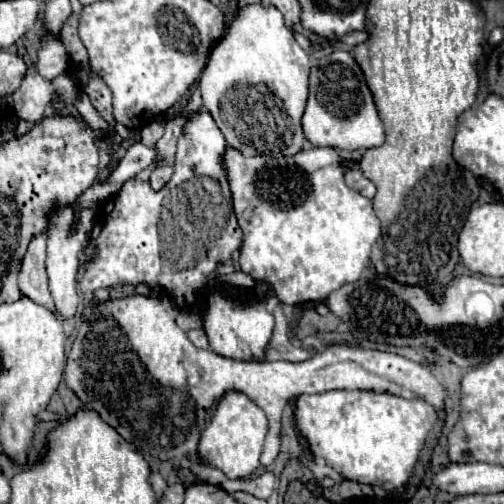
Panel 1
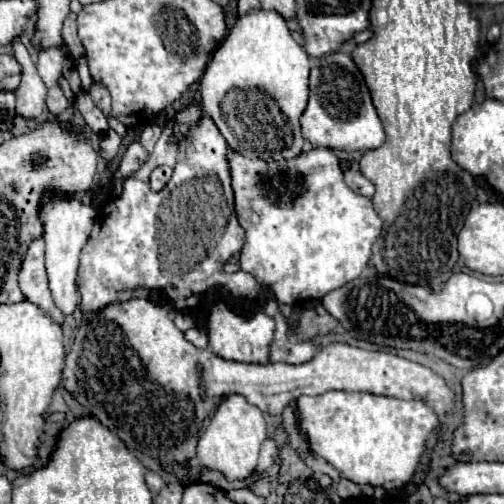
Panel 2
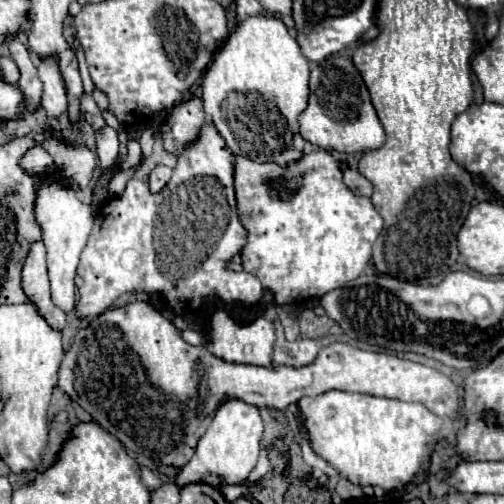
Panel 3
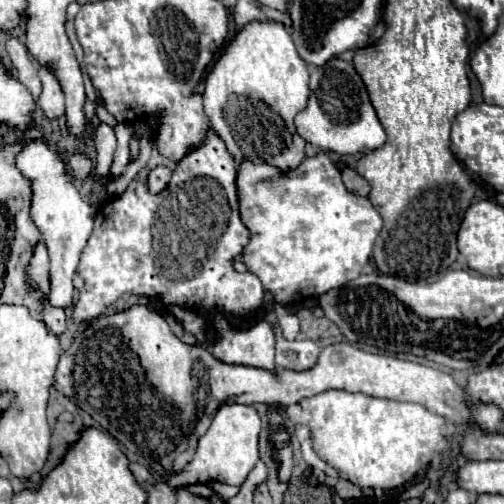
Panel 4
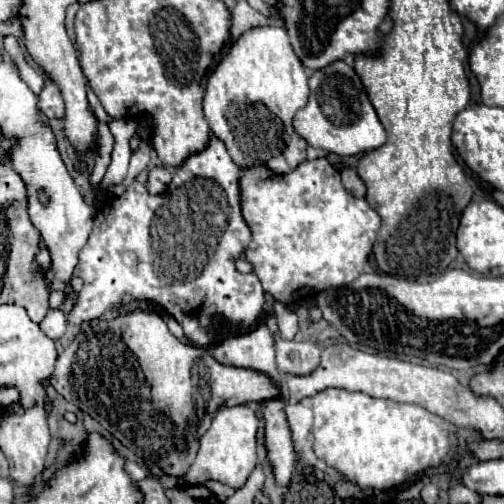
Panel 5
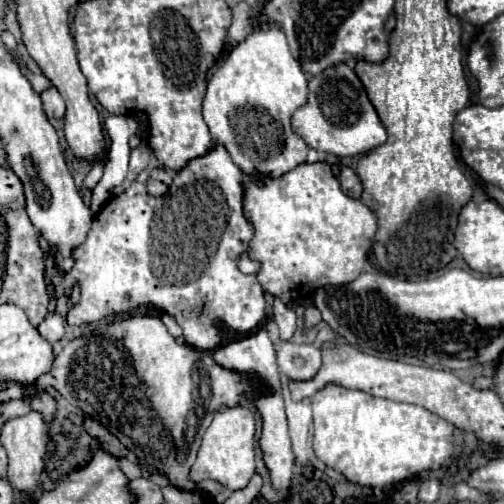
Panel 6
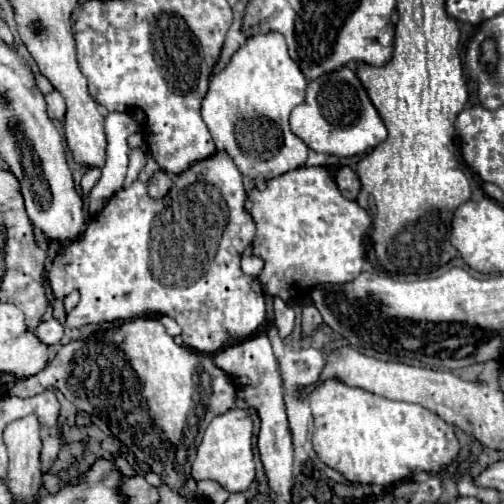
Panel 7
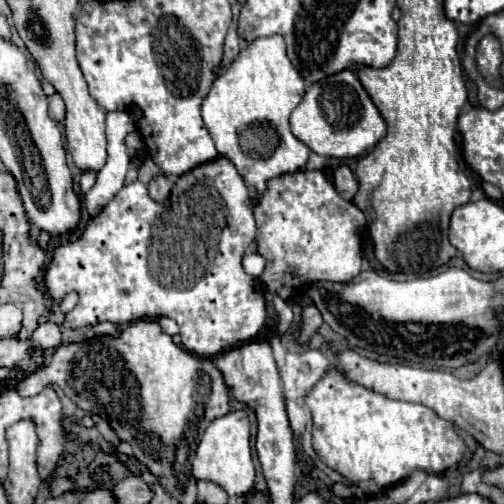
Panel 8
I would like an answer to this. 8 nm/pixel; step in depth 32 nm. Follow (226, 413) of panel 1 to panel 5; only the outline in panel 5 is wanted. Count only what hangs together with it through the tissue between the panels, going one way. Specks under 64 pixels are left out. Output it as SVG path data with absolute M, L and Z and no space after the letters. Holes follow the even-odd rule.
M224 406L216 412L212 426L200 438L200 448L196 460L188 468L182 478L162 475L158 478L165 488L174 488L178 484L204 484L206 480L218 480L232 488L244 486L248 474L254 470L258 454L256 454L256 434L258 434L260 420L256 418L254 410L248 406Z

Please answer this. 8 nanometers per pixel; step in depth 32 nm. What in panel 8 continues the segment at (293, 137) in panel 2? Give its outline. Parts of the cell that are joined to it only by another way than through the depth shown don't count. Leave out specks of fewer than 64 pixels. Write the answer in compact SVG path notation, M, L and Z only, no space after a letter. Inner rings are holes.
M264 36L264 38L256 38L256 40L248 42L248 46L244 46L238 52L238 56L228 66L228 70L224 70L222 74L216 76L208 96L204 98L202 118L204 118L204 124L210 132L210 136L214 138L216 150L222 156L230 158L234 162L234 166L238 168L238 172L242 174L242 178L258 192L266 190L266 180L288 174L288 172L298 172L308 162L310 150L306 148L306 144L302 144L290 132L290 126L288 126L290 112L302 102L304 90L306 90L304 78L300 76L296 66L288 60L284 38L282 36Z

